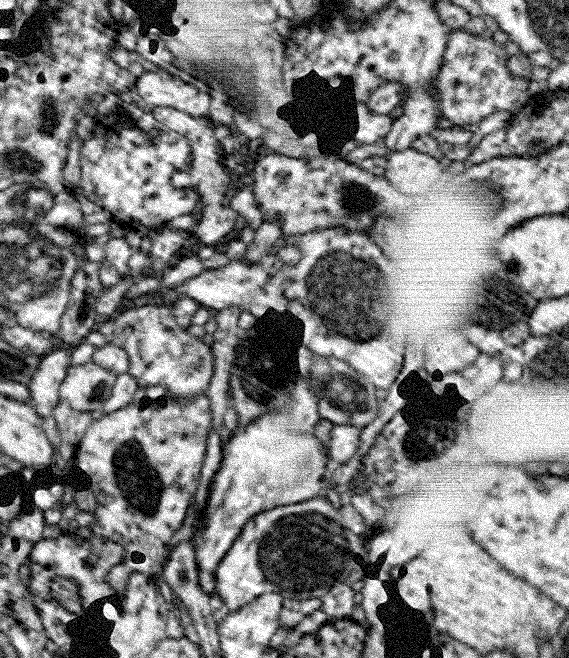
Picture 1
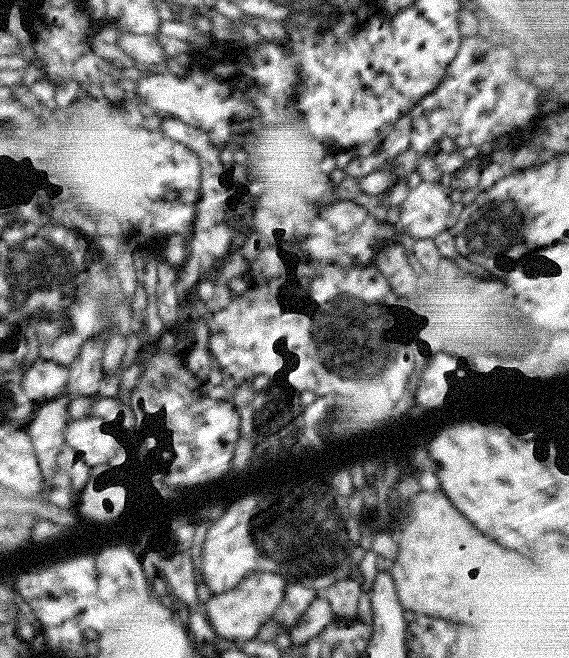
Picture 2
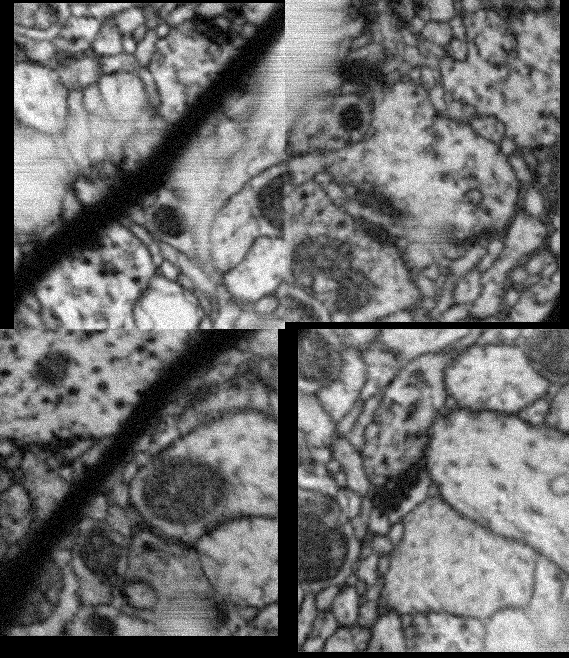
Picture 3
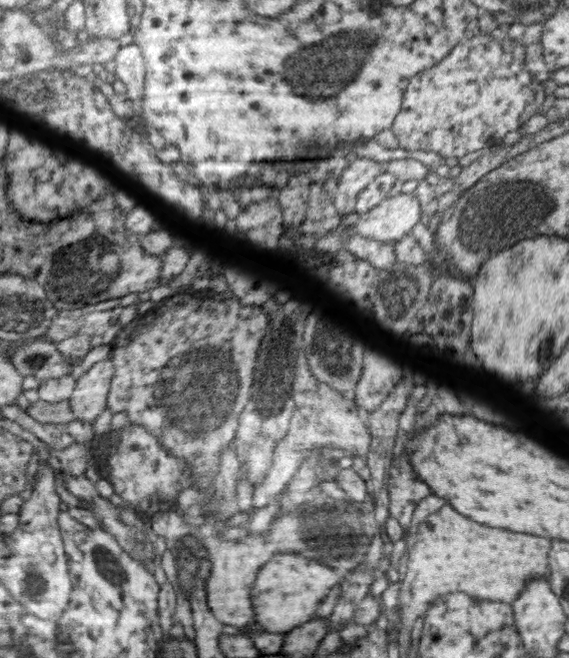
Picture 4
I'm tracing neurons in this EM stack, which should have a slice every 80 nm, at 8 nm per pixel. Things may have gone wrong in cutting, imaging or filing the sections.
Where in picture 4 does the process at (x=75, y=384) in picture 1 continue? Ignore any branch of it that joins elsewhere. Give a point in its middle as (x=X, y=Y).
(x=89, y=400)

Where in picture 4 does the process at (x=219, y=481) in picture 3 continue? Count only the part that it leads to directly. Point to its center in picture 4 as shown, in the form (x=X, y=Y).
(x=558, y=185)

